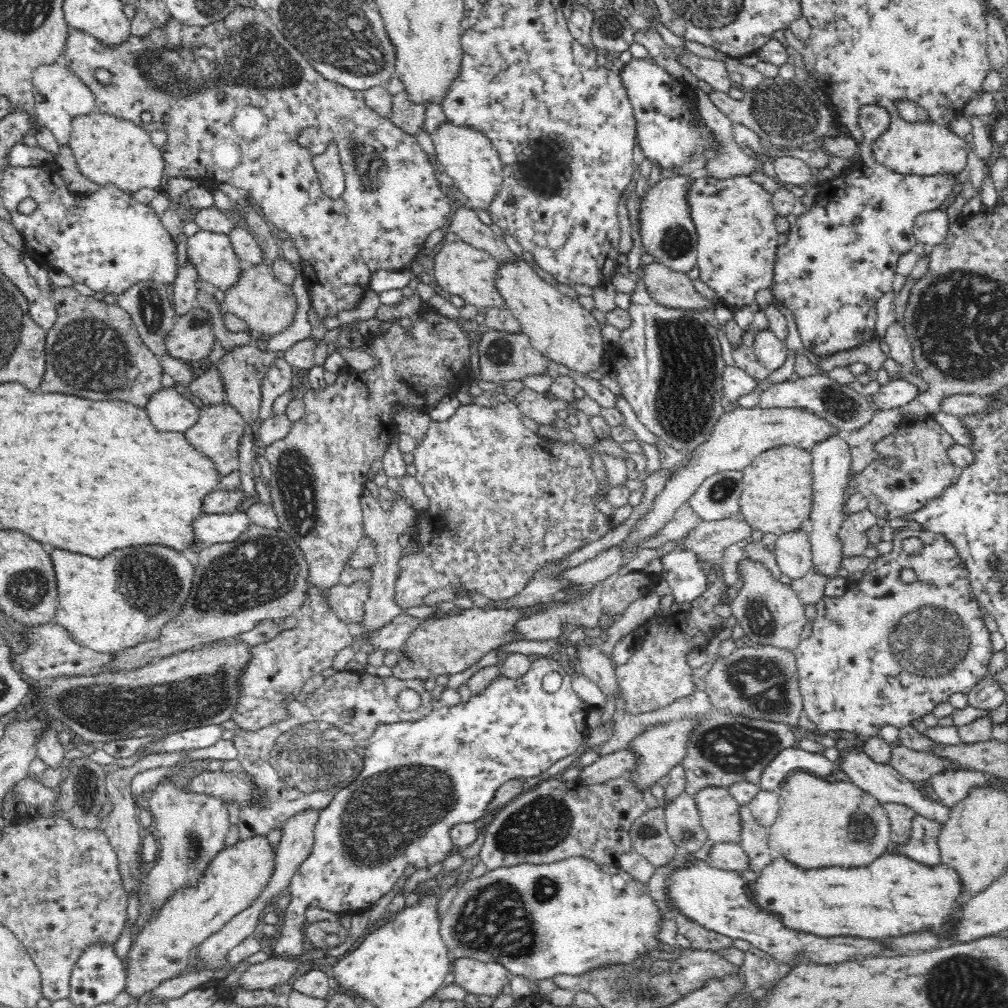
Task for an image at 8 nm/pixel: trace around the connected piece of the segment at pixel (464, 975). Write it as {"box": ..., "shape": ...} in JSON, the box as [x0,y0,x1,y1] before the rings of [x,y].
{"box":[452,958,510,998],"shape":[[[458,958],[452,962],[455,972],[454,983],[462,986],[469,994],[496,998],[510,982],[510,972],[501,964],[480,962],[474,958]]]}

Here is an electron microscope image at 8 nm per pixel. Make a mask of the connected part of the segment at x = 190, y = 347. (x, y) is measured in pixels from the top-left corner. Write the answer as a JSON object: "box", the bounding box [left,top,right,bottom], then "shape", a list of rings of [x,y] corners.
{"box":[163,310,213,365],"shape":[[[196,310],[194,315],[189,312],[177,318],[163,344],[168,357],[195,365],[197,361],[209,356],[213,340],[207,315]]]}

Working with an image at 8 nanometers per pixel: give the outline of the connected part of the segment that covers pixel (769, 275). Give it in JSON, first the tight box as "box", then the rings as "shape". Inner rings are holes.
{"box":[688,176,779,313],"shape":[[[745,176],[732,180],[717,180],[709,178],[706,181],[695,181],[688,192],[688,203],[692,211],[692,219],[697,231],[697,268],[699,279],[718,297],[718,303],[726,305],[732,313],[743,307],[756,308],[756,293],[768,289],[774,276],[774,264],[779,233],[776,231],[774,220],[777,212],[771,203],[771,194],[762,187],[750,181]]]}

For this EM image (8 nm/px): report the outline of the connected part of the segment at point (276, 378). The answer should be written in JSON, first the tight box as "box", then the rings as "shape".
{"box":[258,358,294,420],"shape":[[[276,358],[261,380],[261,404],[258,416],[262,420],[270,418],[273,415],[272,406],[276,399],[294,386],[294,370],[283,359]]]}

